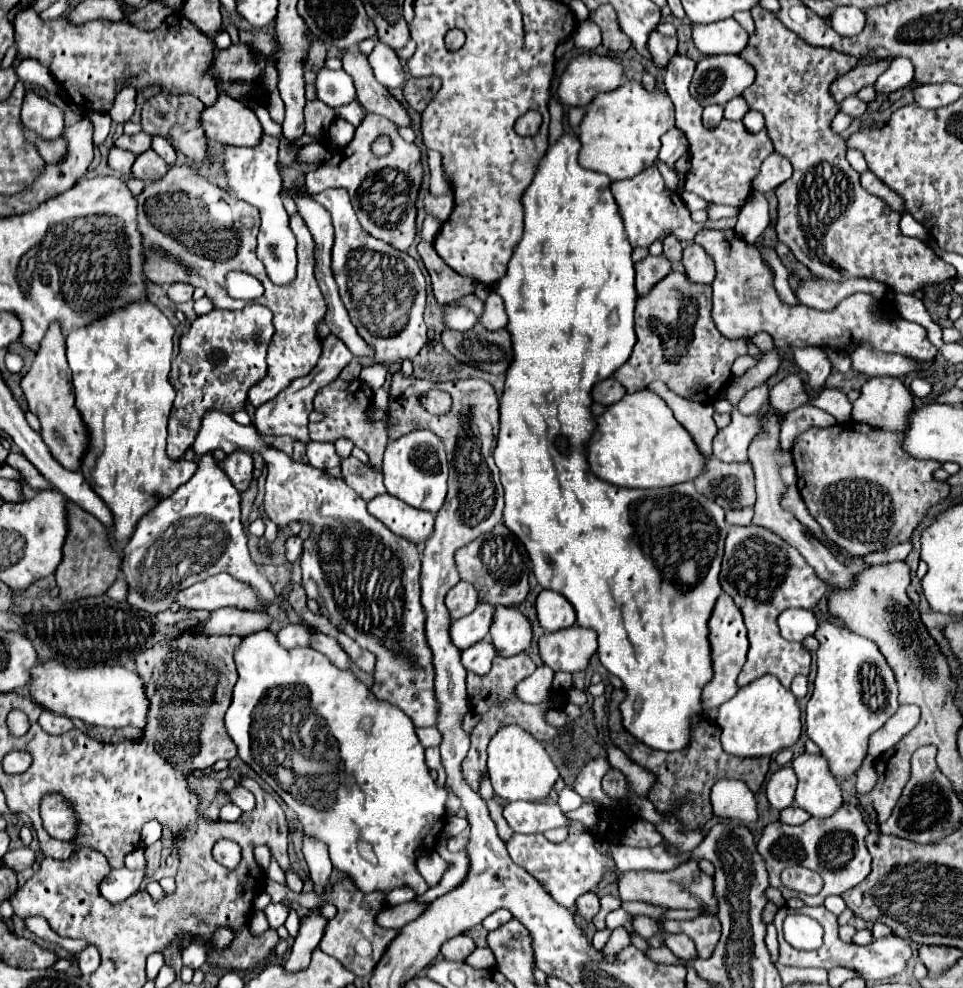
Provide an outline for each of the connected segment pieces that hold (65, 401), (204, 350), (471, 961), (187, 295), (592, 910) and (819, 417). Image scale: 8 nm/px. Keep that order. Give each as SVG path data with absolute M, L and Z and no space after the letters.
M54 322L48 328L48 332L40 344L40 350L38 350L28 374L22 378L20 386L28 400L28 410L40 418L40 436L46 442L46 446L52 450L50 454L54 456L54 460L58 464L62 464L66 470L78 470L84 450L88 446L88 434L86 434L80 414L74 406L72 372L66 362L66 340L62 336L58 322Z
M248 304L242 310L212 310L198 316L190 330L180 338L178 356L172 360L168 374L170 384L176 390L174 420L182 424L168 424L168 456L170 460L182 460L186 450L192 448L198 436L202 418L210 410L222 410L234 414L234 410L246 408L250 386L266 378L266 350L274 336L272 314L262 304Z
M476 948L464 962L468 966L474 966L474 968L492 968L496 964L490 948Z
M172 284L168 288L168 298L172 302L188 302L192 298L192 292L194 288L190 284Z
M588 892L576 900L576 912L586 920L592 920L598 914L598 910L600 910L600 904L594 892Z
M806 402L804 406L784 414L782 430L780 430L780 448L790 450L794 446L794 438L798 434L802 434L802 430L810 430L814 426L828 428L828 426L834 426L834 424L836 424L834 416L830 416L828 412Z

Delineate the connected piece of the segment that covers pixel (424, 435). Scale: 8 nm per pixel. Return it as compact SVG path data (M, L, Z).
M428 430L410 432L398 440L388 442L382 462L384 486L388 494L410 504L412 508L436 514L446 498L446 478L449 476L449 463L446 462L444 446L440 438Z

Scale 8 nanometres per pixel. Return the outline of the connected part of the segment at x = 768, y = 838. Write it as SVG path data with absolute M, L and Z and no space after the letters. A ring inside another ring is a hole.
M842 804L830 818L810 818L800 826L786 826L782 822L768 824L756 848L766 862L770 886L778 888L786 900L792 896L798 896L800 900L804 900L806 906L820 906L826 896L844 894L846 890L854 888L858 882L862 882L870 874L870 854L864 844L864 838L868 834L870 830L868 830L868 824L864 822L860 808L856 808L854 804ZM788 866L804 866L804 868L816 870L824 880L822 892L816 896L806 896L806 894L784 888L780 882L780 872Z

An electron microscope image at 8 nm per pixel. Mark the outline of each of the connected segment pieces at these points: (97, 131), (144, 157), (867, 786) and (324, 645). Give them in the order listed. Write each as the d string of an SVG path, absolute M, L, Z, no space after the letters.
M102 114L100 124L96 124L96 128L94 128L94 144L104 142L104 138L108 136L108 130L110 130L110 116Z
M146 150L146 152L138 154L136 162L132 166L134 178L140 178L140 180L162 178L166 174L166 170L168 170L168 164L154 150Z
M868 756L856 774L856 792L868 794L874 788L874 782L878 782L878 774L874 770L874 756Z
M314 630L314 642L310 642L310 646L322 654L326 654L330 658L330 662L334 662L338 668L348 668L348 656L346 652L338 646L338 642L318 630Z

